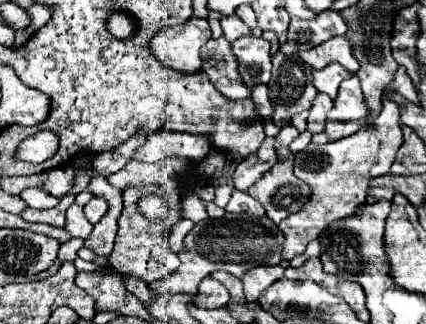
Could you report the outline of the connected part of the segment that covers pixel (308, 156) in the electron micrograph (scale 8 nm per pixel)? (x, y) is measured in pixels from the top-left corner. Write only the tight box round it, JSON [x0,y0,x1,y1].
[279,97,403,261]

